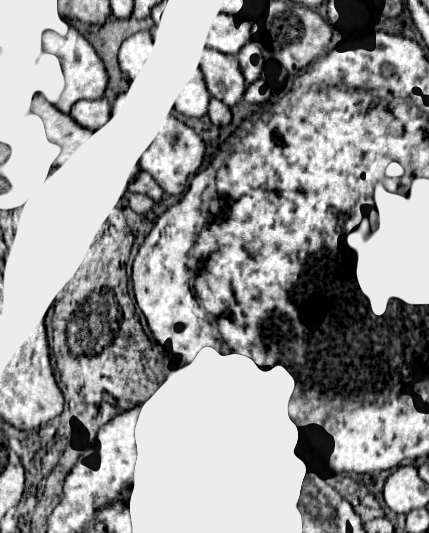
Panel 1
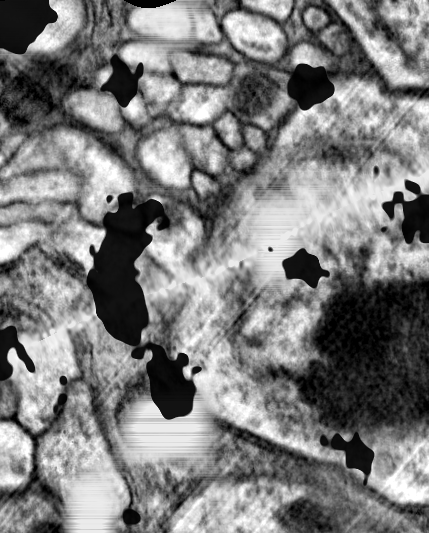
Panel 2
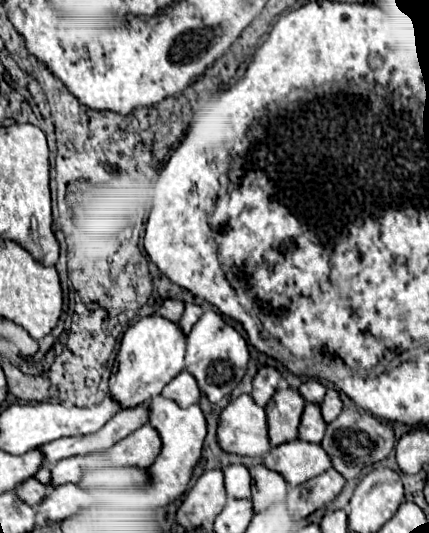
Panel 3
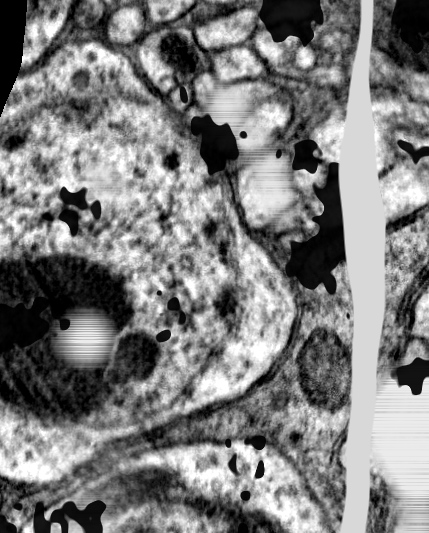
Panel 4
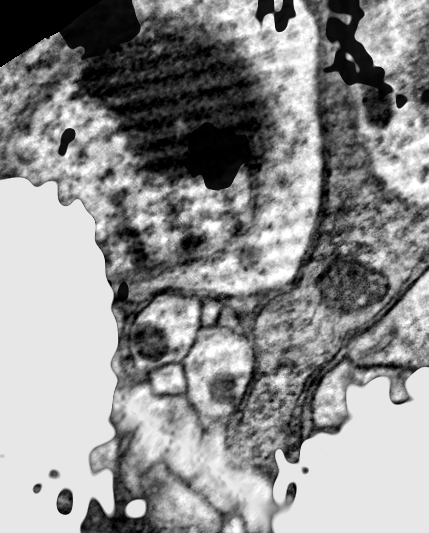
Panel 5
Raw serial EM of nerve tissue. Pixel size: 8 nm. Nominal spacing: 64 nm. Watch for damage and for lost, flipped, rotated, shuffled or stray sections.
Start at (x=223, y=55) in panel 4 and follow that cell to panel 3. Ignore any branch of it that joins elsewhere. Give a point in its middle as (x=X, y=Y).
(x=298, y=460)

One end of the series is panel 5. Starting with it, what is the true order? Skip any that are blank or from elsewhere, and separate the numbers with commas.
5, 3, 2, 1, 4

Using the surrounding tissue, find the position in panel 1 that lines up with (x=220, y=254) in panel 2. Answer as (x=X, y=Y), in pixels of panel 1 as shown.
(x=221, y=181)

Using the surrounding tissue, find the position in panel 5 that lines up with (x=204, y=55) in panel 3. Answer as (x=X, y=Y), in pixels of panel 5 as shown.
(x=356, y=101)

